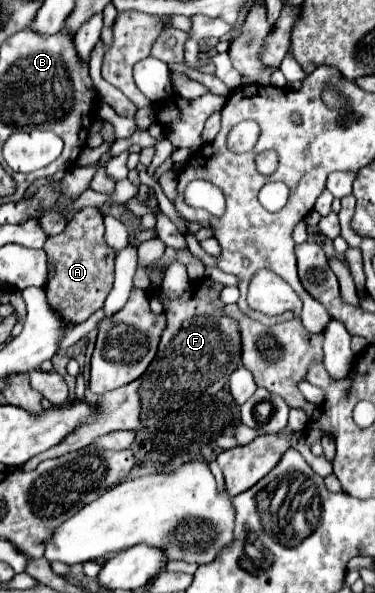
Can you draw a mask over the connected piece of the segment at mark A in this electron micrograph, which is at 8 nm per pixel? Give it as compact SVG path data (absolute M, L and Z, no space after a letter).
M98 210L76 212L62 234L46 240L44 250L48 254L48 262L54 266L54 274L46 282L50 306L60 312L62 318L68 318L68 322L86 322L98 308L104 306L104 300L110 294L114 282L116 252L108 248L104 240L102 214Z

